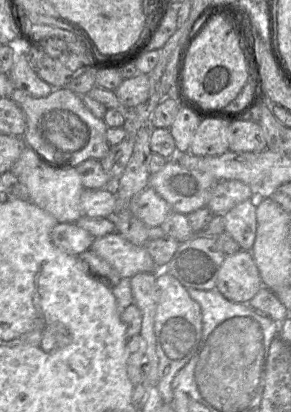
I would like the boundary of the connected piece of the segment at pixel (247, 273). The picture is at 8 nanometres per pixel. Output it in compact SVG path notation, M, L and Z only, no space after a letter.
M240 250L226 255L217 275L216 290L226 299L247 303L257 294L263 283L250 251Z

